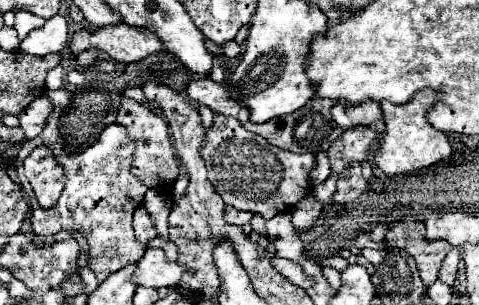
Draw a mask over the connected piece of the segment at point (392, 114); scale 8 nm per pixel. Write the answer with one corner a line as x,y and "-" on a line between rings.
424,90
420,96
414,96
410,104
404,106
392,106
388,102
380,102
384,110
384,122
386,132
382,138
382,146
376,152
376,166
380,166
386,174
406,174
416,172
422,168
428,168
440,160
446,160
452,154
452,146
448,142
448,136
444,132
438,132
428,124
428,112
436,104
436,92

